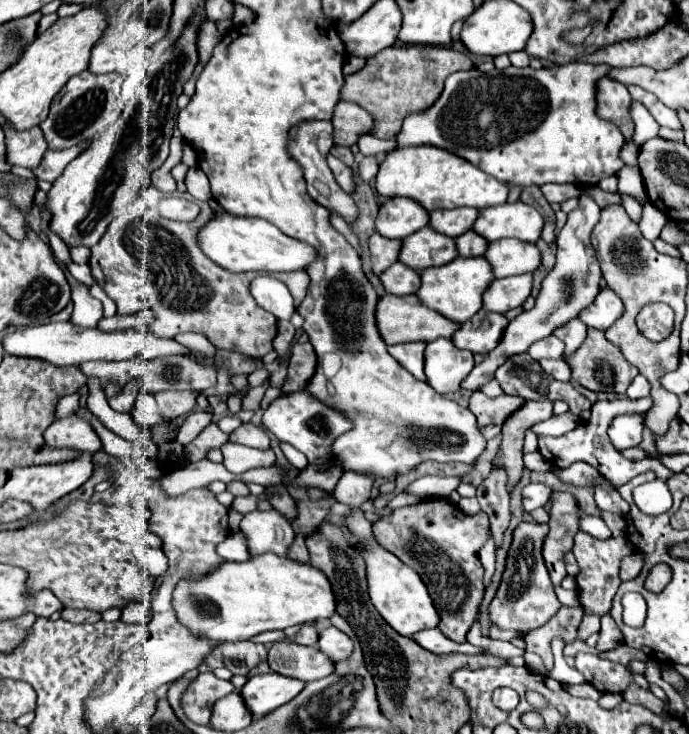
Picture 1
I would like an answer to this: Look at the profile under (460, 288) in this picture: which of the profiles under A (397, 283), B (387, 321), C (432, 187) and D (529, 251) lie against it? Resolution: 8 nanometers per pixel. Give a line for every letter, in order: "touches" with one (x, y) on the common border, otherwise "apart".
A: touches (420, 282)
B: touches (435, 310)
C: apart
D: touches (491, 265)

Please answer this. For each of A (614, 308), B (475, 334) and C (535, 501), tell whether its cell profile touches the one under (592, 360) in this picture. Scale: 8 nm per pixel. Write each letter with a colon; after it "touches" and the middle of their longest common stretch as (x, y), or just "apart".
A: touches (597, 329)
B: apart
C: apart

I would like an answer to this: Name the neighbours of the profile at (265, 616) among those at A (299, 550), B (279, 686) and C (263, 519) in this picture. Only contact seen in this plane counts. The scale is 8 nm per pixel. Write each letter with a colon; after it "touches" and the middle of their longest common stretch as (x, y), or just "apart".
A: touches (297, 560)
B: apart
C: touches (270, 551)

